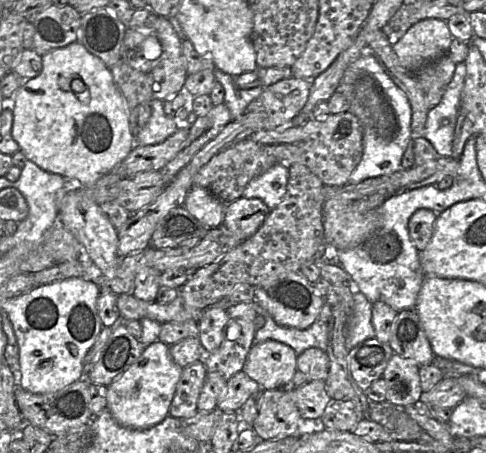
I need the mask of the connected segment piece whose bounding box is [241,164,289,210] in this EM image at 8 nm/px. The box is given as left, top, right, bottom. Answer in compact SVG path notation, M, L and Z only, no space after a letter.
M275 164L269 170L251 180L245 187L241 198L259 199L270 210L273 210L282 202L286 194L288 177L288 168Z

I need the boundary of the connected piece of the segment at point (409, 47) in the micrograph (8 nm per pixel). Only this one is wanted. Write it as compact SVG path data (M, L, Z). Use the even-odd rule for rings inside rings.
M424 19L412 25L393 44L393 50L401 65L415 73L448 53L452 39L447 21Z

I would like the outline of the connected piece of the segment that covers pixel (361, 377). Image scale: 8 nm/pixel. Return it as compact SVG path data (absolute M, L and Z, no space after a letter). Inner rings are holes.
M375 337L348 351L347 363L350 376L362 391L365 392L382 377L392 354L390 345L380 342Z

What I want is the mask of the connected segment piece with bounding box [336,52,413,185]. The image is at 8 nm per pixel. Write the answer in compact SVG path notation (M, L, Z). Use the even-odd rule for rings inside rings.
M364 52L352 62L336 91L350 101L349 112L357 117L362 128L363 152L361 162L350 176L349 184L356 185L369 178L401 171L401 160L412 143L412 111L405 93L394 83L377 58Z

